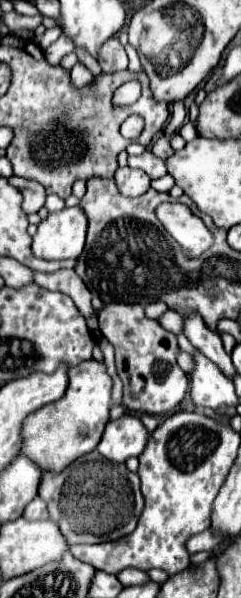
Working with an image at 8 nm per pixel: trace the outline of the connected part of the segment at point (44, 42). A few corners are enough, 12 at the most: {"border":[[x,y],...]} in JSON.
{"border":[[59,25],[47,29],[41,37],[35,37],[41,49],[47,49],[59,39]]}

